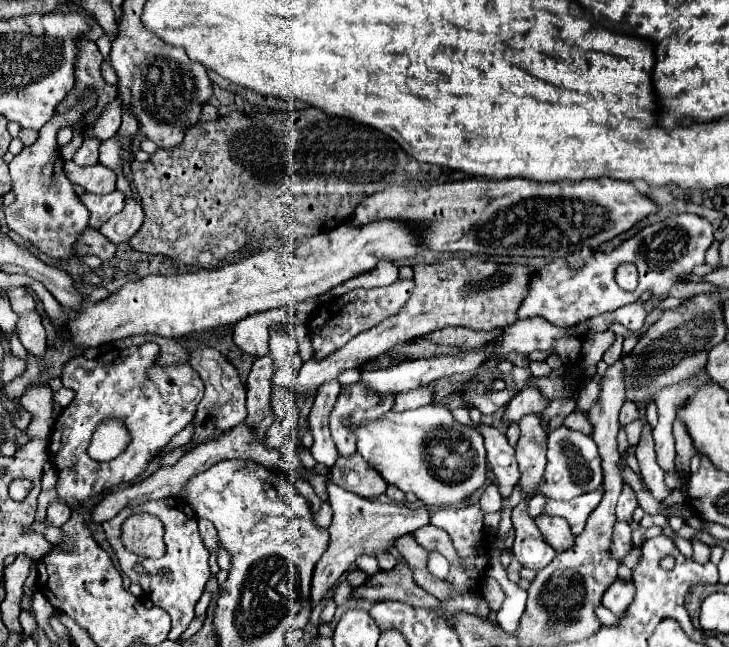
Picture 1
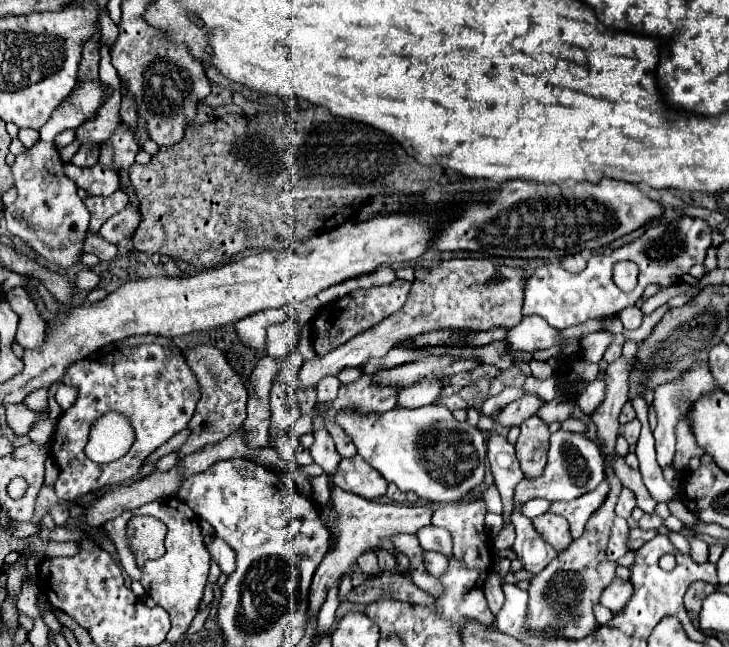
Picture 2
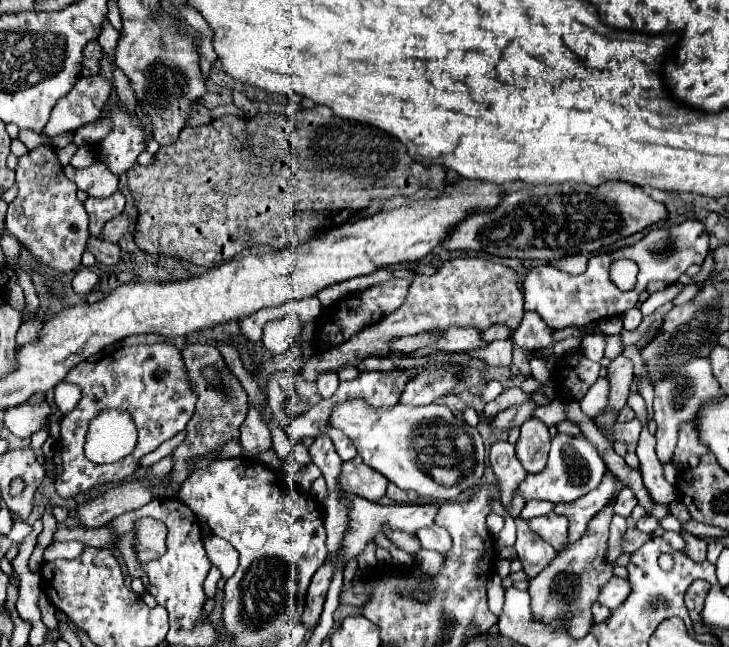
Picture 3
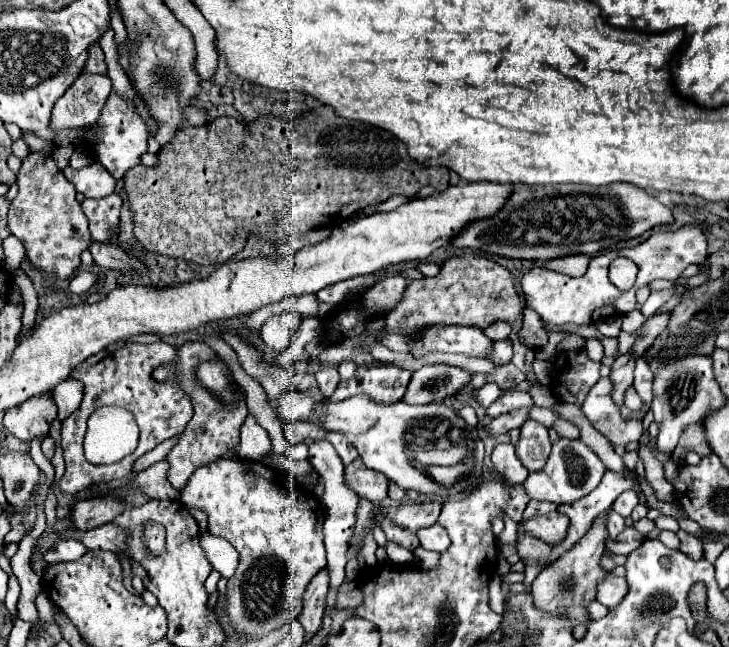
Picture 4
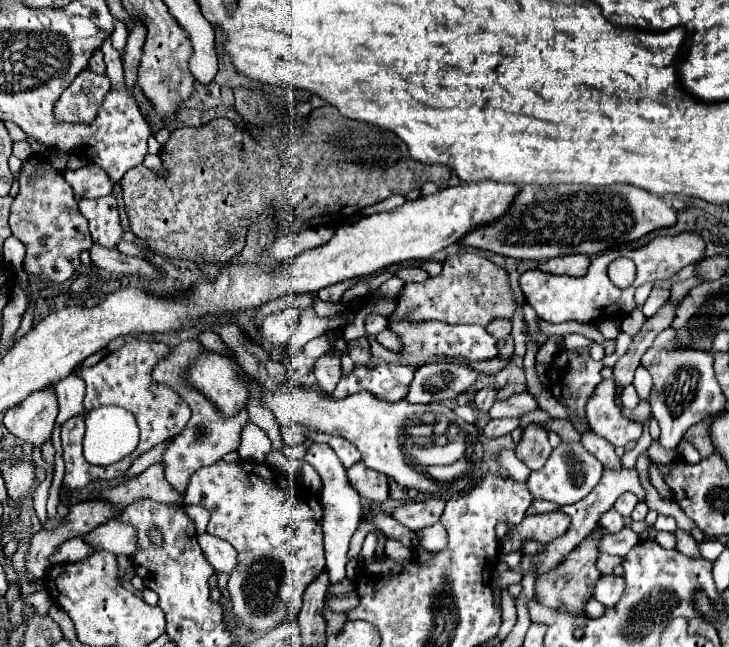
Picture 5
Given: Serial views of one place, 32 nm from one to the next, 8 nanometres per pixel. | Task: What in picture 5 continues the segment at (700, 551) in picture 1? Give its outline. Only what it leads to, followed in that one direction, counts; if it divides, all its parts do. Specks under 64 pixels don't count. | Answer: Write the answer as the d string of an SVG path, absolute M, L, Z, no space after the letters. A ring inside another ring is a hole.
M676 530L676 540L678 540L678 550L688 556L700 556L700 542L696 542L688 532Z

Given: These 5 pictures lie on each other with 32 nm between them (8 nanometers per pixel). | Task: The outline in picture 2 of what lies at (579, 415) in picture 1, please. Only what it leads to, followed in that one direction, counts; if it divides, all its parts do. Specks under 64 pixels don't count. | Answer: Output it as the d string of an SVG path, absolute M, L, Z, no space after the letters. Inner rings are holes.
M570 416L568 420L564 420L562 422L562 428L564 430L570 430L570 432L582 432L582 434L586 434L586 430L588 430L586 422L580 420L580 418L574 418L574 416Z

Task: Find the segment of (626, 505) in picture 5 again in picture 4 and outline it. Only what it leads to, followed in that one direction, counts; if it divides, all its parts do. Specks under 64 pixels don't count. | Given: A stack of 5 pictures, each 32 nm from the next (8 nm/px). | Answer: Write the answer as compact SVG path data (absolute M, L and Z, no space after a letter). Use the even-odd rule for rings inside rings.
M626 490L626 492L622 492L622 494L616 498L612 510L618 512L620 516L628 518L630 512L632 512L632 508L634 508L636 504L638 504L638 496L636 496L636 492L634 492L634 490Z

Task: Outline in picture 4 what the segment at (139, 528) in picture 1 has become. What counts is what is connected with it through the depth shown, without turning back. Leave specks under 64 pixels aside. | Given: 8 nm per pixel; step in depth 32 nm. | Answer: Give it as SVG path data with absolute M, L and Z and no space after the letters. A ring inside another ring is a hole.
M156 522L144 524L144 546L148 556L160 556L166 552L164 538L166 538L166 530L162 524L156 524Z

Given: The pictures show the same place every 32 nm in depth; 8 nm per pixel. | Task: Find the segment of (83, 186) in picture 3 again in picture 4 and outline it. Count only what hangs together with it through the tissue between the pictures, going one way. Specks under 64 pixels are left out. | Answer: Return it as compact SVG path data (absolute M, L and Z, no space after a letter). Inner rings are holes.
M90 164L86 168L74 170L74 168L64 168L64 176L76 186L78 192L82 192L86 198L104 198L110 196L115 191L117 181L102 166L102 164Z

